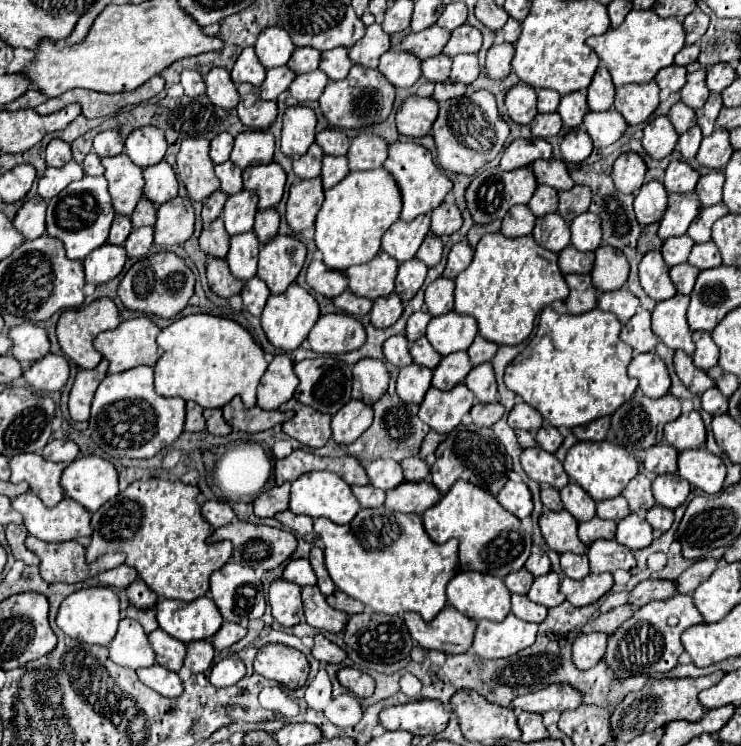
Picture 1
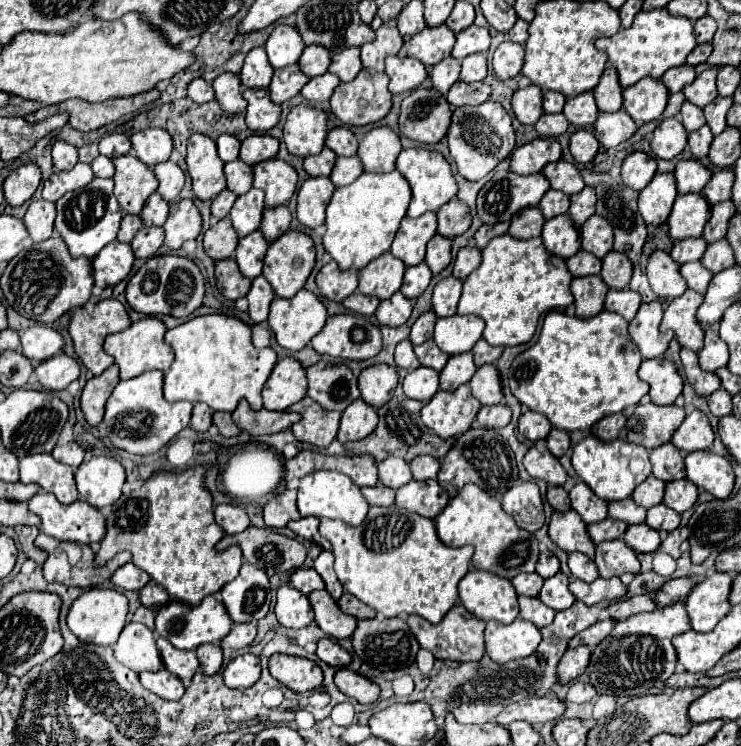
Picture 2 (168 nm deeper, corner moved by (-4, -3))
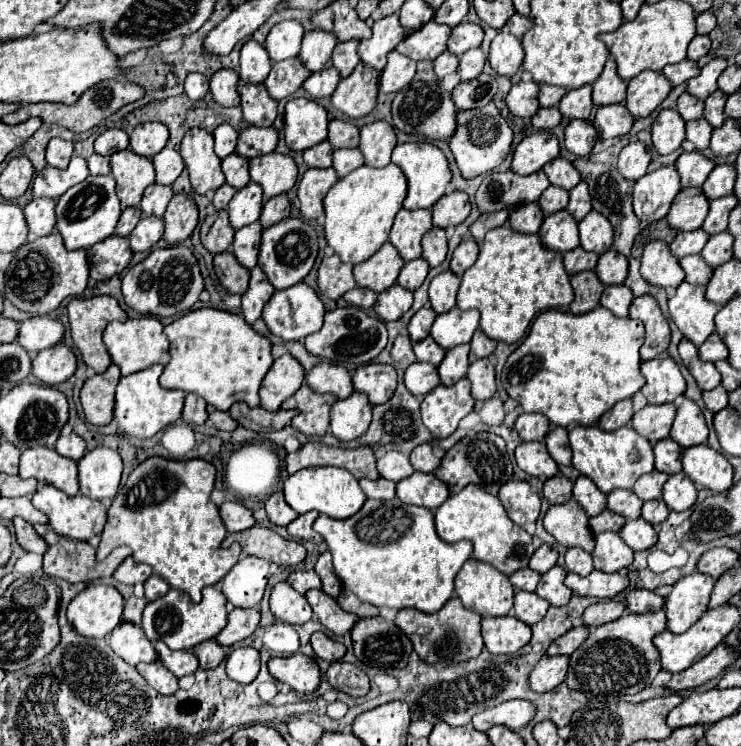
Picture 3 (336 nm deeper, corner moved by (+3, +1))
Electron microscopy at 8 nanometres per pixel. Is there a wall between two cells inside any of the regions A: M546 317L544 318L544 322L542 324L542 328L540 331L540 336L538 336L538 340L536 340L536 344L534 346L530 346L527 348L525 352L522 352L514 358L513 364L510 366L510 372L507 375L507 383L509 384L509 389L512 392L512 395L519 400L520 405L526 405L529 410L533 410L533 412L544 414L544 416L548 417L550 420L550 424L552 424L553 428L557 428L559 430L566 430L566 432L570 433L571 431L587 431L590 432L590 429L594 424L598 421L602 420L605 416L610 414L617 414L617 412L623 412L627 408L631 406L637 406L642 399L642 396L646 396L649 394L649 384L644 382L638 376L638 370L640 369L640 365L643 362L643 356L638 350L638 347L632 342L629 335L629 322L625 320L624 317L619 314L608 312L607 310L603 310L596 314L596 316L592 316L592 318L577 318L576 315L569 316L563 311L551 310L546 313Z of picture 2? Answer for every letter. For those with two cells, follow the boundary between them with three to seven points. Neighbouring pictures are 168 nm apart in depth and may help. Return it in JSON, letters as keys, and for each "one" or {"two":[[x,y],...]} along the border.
{"A":"one"}

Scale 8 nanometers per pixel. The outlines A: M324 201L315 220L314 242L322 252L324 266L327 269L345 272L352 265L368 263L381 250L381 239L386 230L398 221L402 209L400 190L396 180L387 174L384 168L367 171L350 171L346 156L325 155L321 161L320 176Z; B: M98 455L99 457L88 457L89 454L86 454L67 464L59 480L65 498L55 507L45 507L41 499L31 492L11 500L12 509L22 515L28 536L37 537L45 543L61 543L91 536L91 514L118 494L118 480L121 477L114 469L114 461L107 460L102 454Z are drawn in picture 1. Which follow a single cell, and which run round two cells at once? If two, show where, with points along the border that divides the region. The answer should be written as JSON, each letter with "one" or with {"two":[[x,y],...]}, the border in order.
{"A":{"two":[[350,171],[338,182],[323,190]]},"B":{"two":[[65,498],[76,500],[90,514]]}}

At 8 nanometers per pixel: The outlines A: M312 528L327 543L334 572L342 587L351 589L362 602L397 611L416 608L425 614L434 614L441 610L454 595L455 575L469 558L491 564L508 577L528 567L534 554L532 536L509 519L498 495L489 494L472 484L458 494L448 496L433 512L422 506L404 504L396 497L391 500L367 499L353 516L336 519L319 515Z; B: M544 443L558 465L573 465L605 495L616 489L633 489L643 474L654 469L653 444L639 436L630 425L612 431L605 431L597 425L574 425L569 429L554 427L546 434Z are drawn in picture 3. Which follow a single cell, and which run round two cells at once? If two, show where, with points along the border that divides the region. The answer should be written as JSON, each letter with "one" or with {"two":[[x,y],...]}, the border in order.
{"A":{"two":[[433,512],[436,533],[448,542],[466,539],[471,543],[472,557]]},"B":{"two":[[569,429],[567,437],[572,464]]}}

